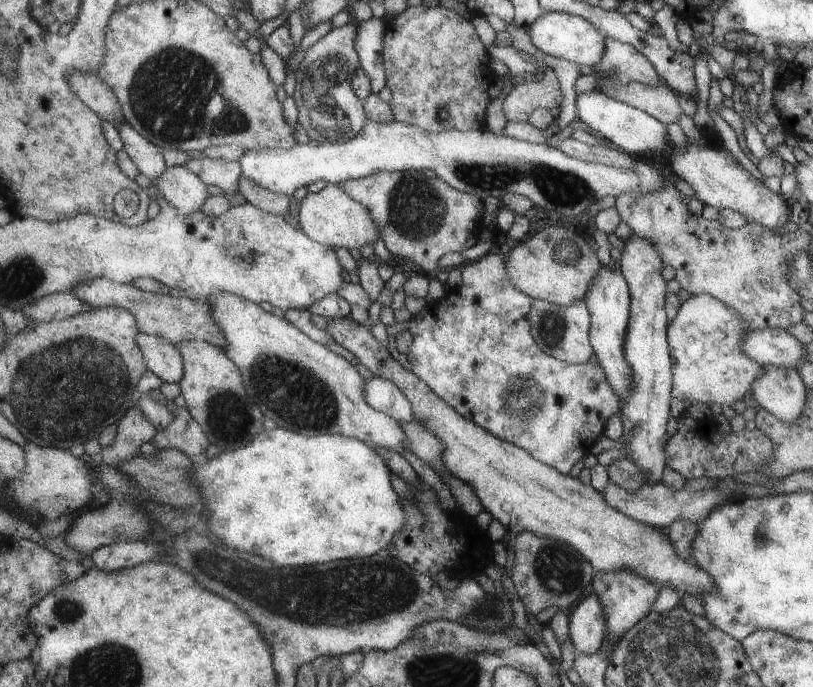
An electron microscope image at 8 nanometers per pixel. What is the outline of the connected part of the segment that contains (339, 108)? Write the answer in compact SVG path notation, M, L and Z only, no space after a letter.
M352 19L348 24L333 29L307 51L297 71L293 99L299 114L298 121L309 138L320 144L349 142L363 130L368 121L364 101L357 96L350 83L361 66L356 49L360 24Z

